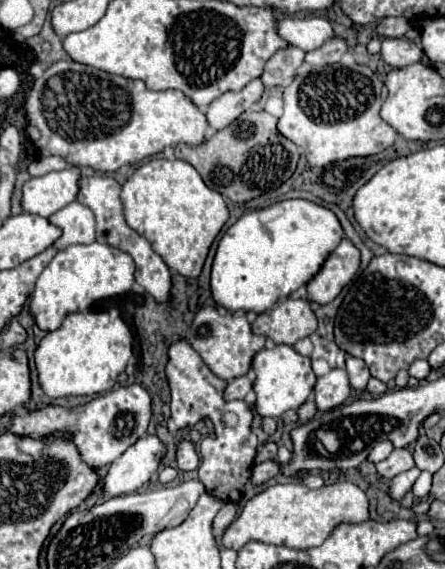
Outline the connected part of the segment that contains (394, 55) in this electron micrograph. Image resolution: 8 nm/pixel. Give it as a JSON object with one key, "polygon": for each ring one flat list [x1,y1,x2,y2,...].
{"polygon":[[384,38,380,54,384,62,390,64,392,68,402,68,402,66,422,60,424,50,408,38]]}

